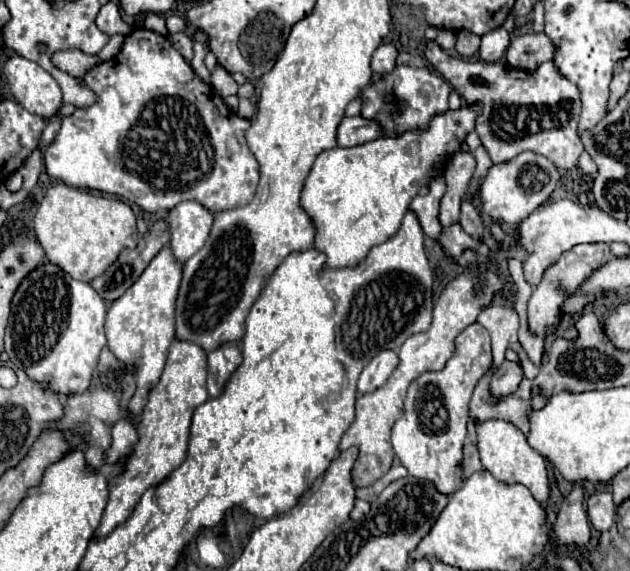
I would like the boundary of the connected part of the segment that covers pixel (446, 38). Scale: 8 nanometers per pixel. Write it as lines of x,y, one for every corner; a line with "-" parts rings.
441,30
435,40
437,40
437,44
439,44
443,50
451,50
451,48
455,46
455,38
457,38
457,36
455,36
451,30

